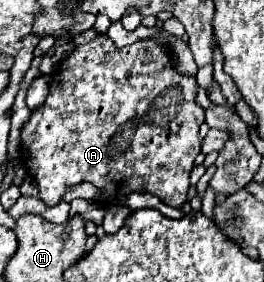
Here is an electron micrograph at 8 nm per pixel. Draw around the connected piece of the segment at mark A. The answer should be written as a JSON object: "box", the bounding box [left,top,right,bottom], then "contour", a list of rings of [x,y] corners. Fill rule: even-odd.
{"box":[22,36,204,208],"contour":[[[98,36],[96,40],[78,46],[60,64],[60,68],[52,74],[52,86],[50,86],[50,94],[48,94],[44,106],[40,106],[38,110],[34,110],[30,114],[30,120],[22,126],[22,156],[24,156],[24,166],[34,176],[34,180],[38,184],[40,200],[46,206],[56,206],[70,186],[76,186],[80,182],[90,182],[100,192],[100,196],[98,196],[100,204],[108,202],[108,204],[120,204],[120,206],[124,206],[126,198],[132,192],[150,192],[150,194],[156,194],[164,204],[174,206],[174,208],[182,208],[184,202],[186,202],[186,196],[188,196],[188,188],[190,188],[190,170],[194,168],[194,158],[200,154],[200,146],[202,146],[202,138],[198,136],[198,130],[200,130],[200,124],[204,122],[204,110],[194,102],[196,88],[198,88],[196,78],[182,76],[182,74],[176,72],[174,62],[172,62],[168,50],[162,46],[162,42],[158,38],[148,38],[148,40],[134,42],[132,46],[116,48],[116,44],[108,36]]]}

